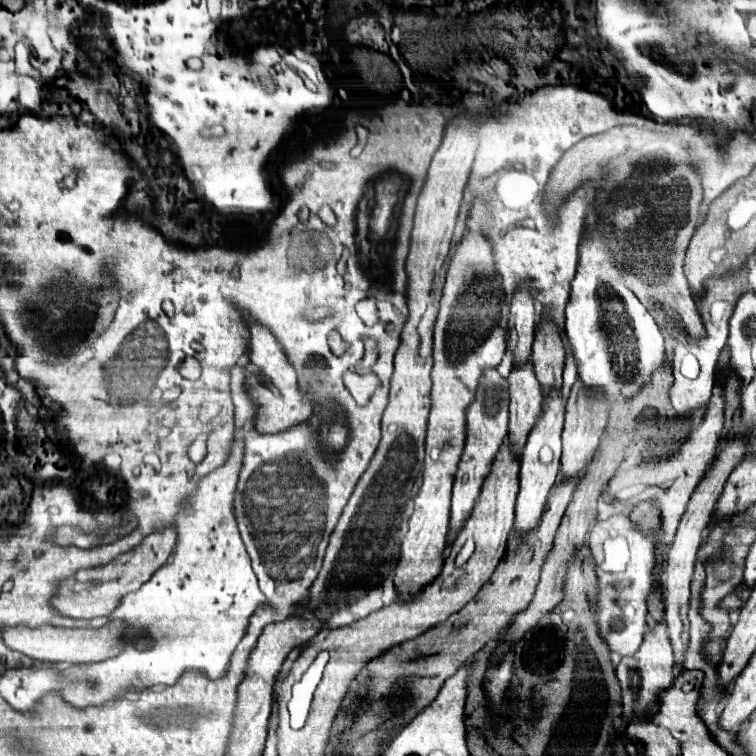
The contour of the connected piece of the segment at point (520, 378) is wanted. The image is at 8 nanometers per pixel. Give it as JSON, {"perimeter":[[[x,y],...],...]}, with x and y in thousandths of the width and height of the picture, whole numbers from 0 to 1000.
{"perimeter":[[[704,479],[680,484],[675,497],[675,585],[677,595],[688,603],[698,569],[709,561],[717,537],[717,513],[706,497]]]}

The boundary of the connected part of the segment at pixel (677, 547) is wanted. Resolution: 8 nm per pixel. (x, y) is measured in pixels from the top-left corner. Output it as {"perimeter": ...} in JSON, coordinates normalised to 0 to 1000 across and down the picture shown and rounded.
{"perimeter":[[[981,577],[981,579],[963,582],[952,593],[947,611],[942,614],[942,619],[934,624],[934,630],[929,632],[929,638],[921,643],[918,653],[913,656],[913,664],[907,669],[907,677],[905,677],[902,688],[899,688],[892,720],[884,728],[884,738],[881,738],[881,746],[878,746],[878,791],[881,791],[881,823],[884,823],[884,836],[886,836],[886,849],[889,849],[889,857],[892,857],[894,876],[902,876],[905,860],[910,854],[910,820],[907,820],[907,810],[910,810],[913,767],[915,767],[915,751],[918,751],[918,741],[921,741],[921,728],[923,728],[923,722],[929,717],[929,704],[934,701],[937,690],[944,685],[950,656],[955,653],[955,646],[958,646],[966,624],[984,606],[989,585],[992,582],[987,577]]]}

